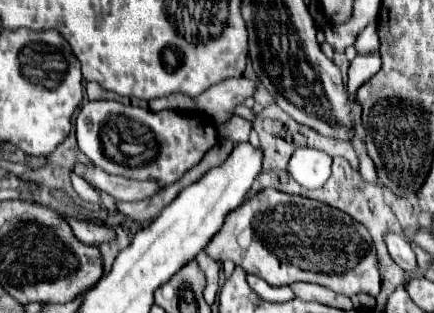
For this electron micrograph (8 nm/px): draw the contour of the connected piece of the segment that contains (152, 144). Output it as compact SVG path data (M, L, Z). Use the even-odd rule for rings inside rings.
M89 101L77 117L77 139L87 159L95 167L109 171L109 175L121 175L133 181L153 179L159 187L165 187L195 167L217 145L219 133L209 119L197 113L185 115L171 109L153 113L151 109L123 105L119 101Z

